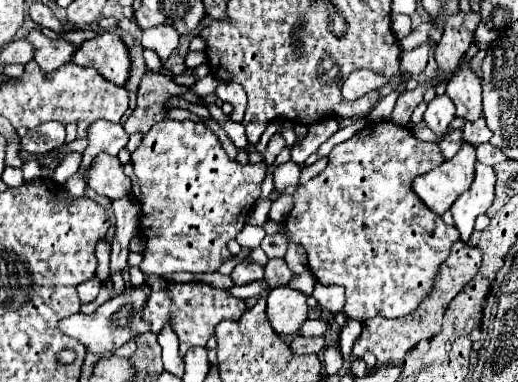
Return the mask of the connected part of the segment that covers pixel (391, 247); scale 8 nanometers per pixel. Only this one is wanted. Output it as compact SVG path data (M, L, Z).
M384 120L362 128L350 140L334 146L328 158L328 166L294 192L294 208L286 218L292 240L304 246L308 268L320 284L340 284L346 288L344 314L352 320L364 322L376 316L398 318L414 312L424 296L432 292L440 264L460 238L458 228L444 224L444 220L412 192L412 180L416 176L444 162L440 148L418 140L406 126Z

